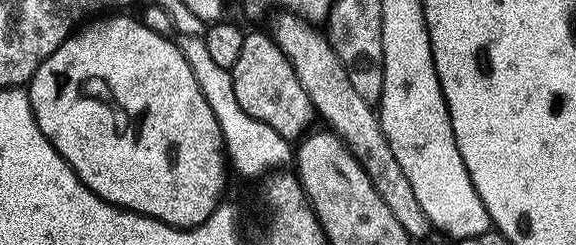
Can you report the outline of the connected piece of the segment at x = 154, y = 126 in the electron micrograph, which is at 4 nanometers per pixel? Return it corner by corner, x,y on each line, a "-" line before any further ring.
105,17
102,23
97,23
94,27
89,27
86,31
74,34
66,43
58,49
58,51
50,57
48,61
39,69
39,73
35,73
32,83
28,84
27,94
33,112
37,118
39,129
43,129
43,133
47,137
47,141
51,141
51,145
55,145
55,149
65,160
71,165
71,169
79,177
79,181
83,181
83,185
87,185
87,189
91,189
91,193
95,193
104,203
110,203
113,207
119,207
122,211
132,211
135,215
146,215
148,219
158,219
161,223
166,223
169,227
178,229
192,229
201,227
208,221
212,215
217,212
217,208
222,206
223,199
221,194
225,191
225,167
227,171
227,156
225,153
225,138
219,129
219,125
215,121
215,113
211,113
211,105
207,105
207,97
203,97
203,89
199,89
199,81
195,81
195,73
191,73
191,65
187,65
187,61
183,57
180,46
172,38
160,35
159,33
151,33
151,29
145,27
144,22
140,18
137,19
109,19
113,17

